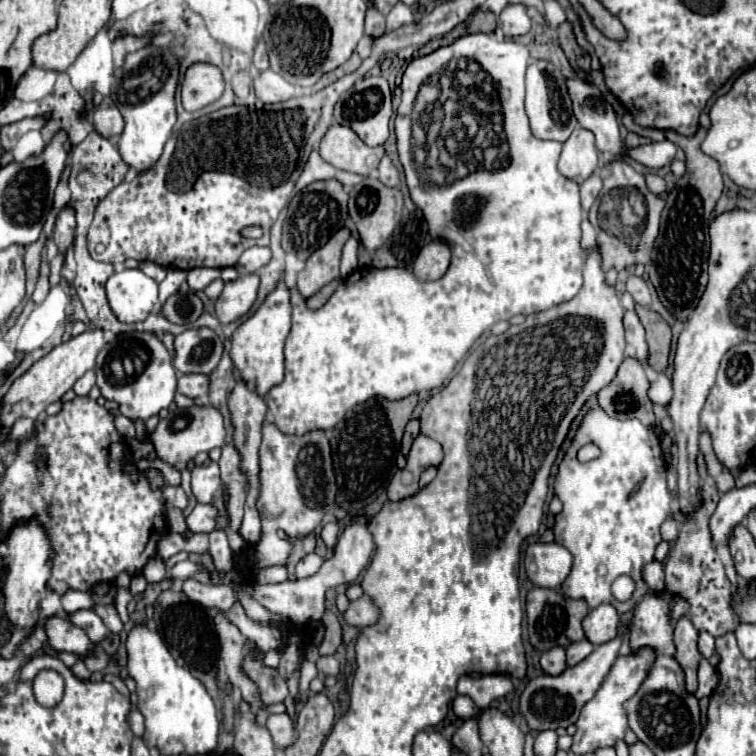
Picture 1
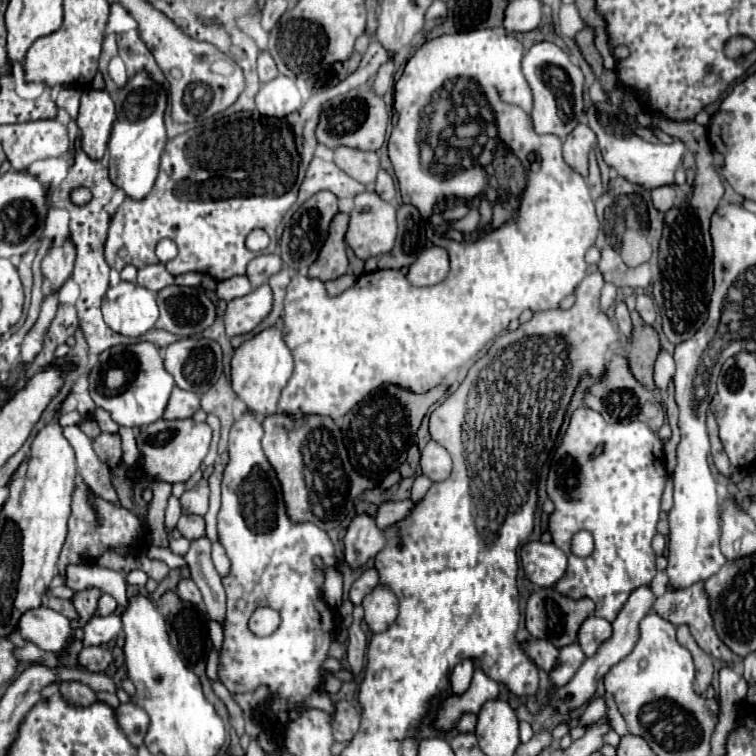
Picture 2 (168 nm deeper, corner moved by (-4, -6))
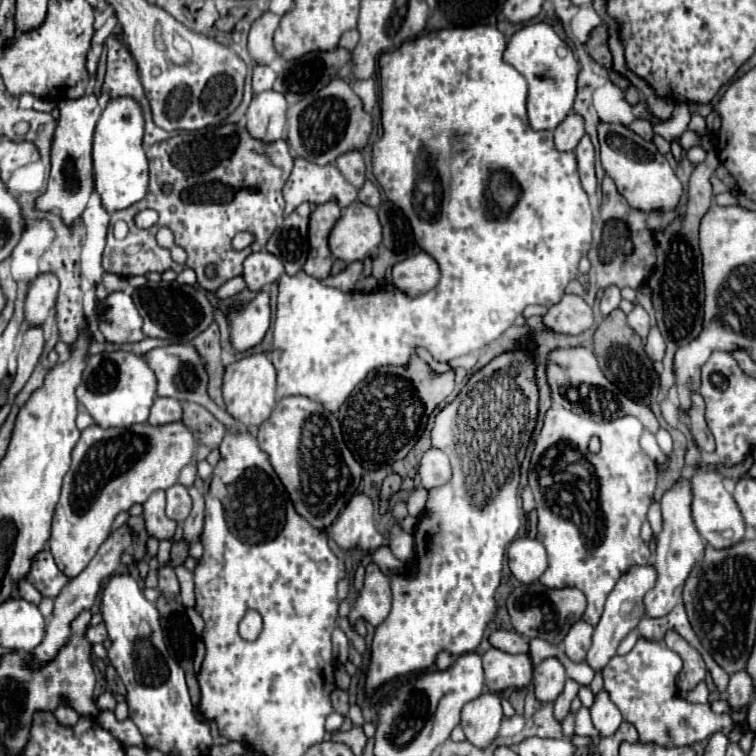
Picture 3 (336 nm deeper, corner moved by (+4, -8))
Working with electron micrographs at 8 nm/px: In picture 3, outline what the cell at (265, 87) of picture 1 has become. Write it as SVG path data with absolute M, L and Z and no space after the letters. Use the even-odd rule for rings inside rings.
M269 89L253 95L247 109L247 131L251 131L251 137L263 143L285 139L285 111L287 101L281 93Z

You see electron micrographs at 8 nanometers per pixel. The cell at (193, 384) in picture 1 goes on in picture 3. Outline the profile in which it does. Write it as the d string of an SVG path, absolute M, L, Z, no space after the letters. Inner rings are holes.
M157 397L153 407L151 407L151 415L149 415L149 423L151 425L165 425L165 423L173 423L173 421L181 421L181 405L175 399L169 397Z

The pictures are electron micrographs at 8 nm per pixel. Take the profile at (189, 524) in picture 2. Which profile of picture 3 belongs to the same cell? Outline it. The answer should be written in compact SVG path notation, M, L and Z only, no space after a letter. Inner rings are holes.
M155 491L147 503L143 503L143 517L147 533L155 539L173 539L177 523L165 515L165 491Z

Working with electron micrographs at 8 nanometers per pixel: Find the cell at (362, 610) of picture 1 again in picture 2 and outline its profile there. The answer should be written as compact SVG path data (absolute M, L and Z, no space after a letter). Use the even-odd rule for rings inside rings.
M377 585L373 593L363 599L365 609L365 623L369 625L371 633L385 631L397 617L397 597L383 585Z

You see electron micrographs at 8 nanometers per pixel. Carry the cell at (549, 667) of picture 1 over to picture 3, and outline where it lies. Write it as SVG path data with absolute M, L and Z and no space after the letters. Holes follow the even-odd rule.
M491 631L489 643L507 653L529 653L527 639L523 639L515 631Z

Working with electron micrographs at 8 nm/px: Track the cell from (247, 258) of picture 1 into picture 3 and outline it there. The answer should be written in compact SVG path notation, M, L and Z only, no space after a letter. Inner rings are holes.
M269 251L251 253L245 259L243 277L245 277L245 283L251 291L261 291L265 285L275 283L283 273L285 273L283 263L275 255L271 255Z

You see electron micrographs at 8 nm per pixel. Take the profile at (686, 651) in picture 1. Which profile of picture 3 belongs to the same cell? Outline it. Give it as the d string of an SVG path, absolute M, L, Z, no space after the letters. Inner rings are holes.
M667 631L665 645L683 659L683 669L677 675L677 687L681 691L689 691L689 689L693 689L697 683L701 683L705 679L707 669L705 669L705 663L701 659L699 651L695 647L691 647L679 633Z

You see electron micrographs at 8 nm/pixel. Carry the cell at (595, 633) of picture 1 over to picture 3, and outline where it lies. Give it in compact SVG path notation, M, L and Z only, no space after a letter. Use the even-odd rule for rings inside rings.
M577 621L569 629L567 637L563 639L565 655L575 663L585 661L585 655L587 655L589 647L591 647L591 637L593 637L593 627L589 623L585 623L585 621Z

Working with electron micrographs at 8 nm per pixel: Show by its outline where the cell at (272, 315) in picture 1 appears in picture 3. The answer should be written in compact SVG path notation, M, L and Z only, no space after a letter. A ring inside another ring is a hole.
M255 353L255 355L249 355L247 359L239 359L233 365L229 365L223 375L223 401L225 401L227 413L235 421L243 423L245 427L261 425L263 421L267 421L277 403L275 375L277 371L273 363L267 359L267 353Z

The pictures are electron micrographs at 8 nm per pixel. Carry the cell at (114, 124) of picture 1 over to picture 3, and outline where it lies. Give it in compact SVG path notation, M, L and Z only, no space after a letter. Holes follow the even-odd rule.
M85 95L81 99L67 99L59 103L59 119L55 127L55 135L51 139L51 173L47 181L45 193L41 193L35 201L39 211L53 211L57 213L67 227L73 227L87 201L95 189L93 185L93 161L91 161L91 143L97 119L101 117L101 107L95 95Z

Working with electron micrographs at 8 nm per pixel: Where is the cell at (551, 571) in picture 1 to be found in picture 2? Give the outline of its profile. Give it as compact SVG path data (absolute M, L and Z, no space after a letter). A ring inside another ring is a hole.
M531 541L523 545L521 563L527 569L529 581L539 587L553 587L567 571L567 555L553 543Z

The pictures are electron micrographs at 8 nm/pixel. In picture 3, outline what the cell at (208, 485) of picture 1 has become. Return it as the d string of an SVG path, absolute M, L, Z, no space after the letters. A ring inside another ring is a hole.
M175 483L173 487L167 489L167 517L177 523L183 523L189 511L191 511L191 497L183 485Z

